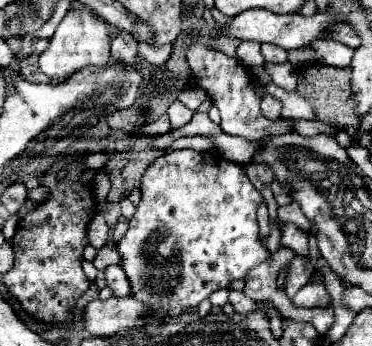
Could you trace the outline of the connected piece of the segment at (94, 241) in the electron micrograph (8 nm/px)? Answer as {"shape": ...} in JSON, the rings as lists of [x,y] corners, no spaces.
{"shape":[[[96,214],[94,220],[90,222],[88,238],[90,238],[90,244],[92,244],[96,250],[100,250],[100,248],[106,244],[106,238],[108,238],[108,226],[106,226],[102,214]]]}

